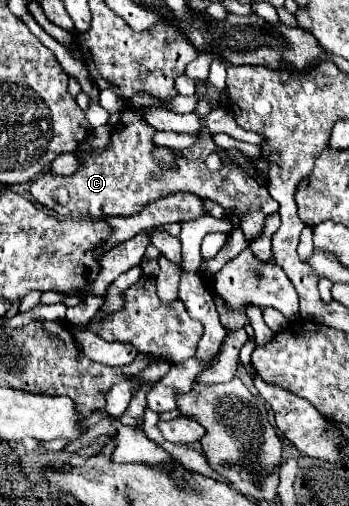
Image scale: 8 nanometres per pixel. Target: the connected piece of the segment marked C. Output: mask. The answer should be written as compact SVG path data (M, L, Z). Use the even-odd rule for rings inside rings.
M125 109L117 127L111 131L109 149L81 153L81 157L77 157L79 169L73 175L61 177L49 171L41 173L41 177L31 183L31 197L61 217L131 217L157 199L185 191L199 195L201 199L211 199L223 209L229 209L235 217L241 219L239 227L243 229L245 237L257 239L263 231L265 217L279 209L269 191L259 185L257 179L245 177L245 173L241 173L241 169L237 169L235 165L223 165L215 173L207 171L205 157L211 151L217 151L217 145L211 141L209 129L201 129L193 135L193 147L169 149L175 161L173 169L159 165L153 157L153 151L157 149L157 145L153 143L155 133L157 129L145 121L143 111Z

